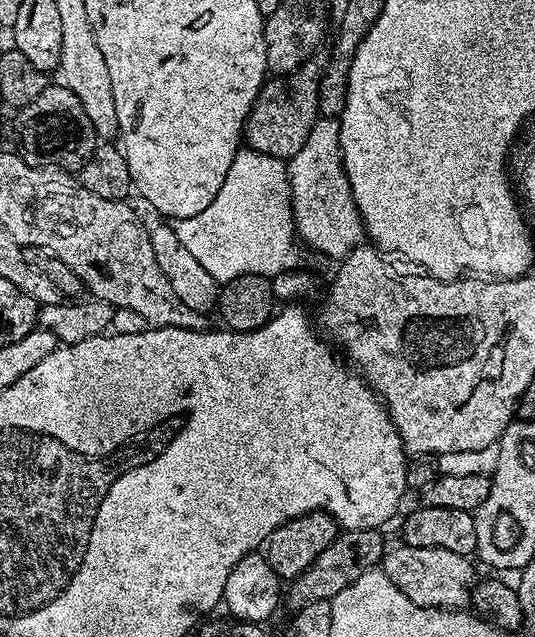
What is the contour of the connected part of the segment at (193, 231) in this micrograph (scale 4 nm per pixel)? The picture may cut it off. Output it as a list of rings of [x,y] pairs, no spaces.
[[[248,147],[238,148],[227,179],[211,207],[177,221],[179,243],[195,255],[196,261],[218,283],[239,275],[263,275],[270,279],[278,273],[296,270],[299,238],[293,227],[291,187],[286,162],[279,157],[263,155]]]

